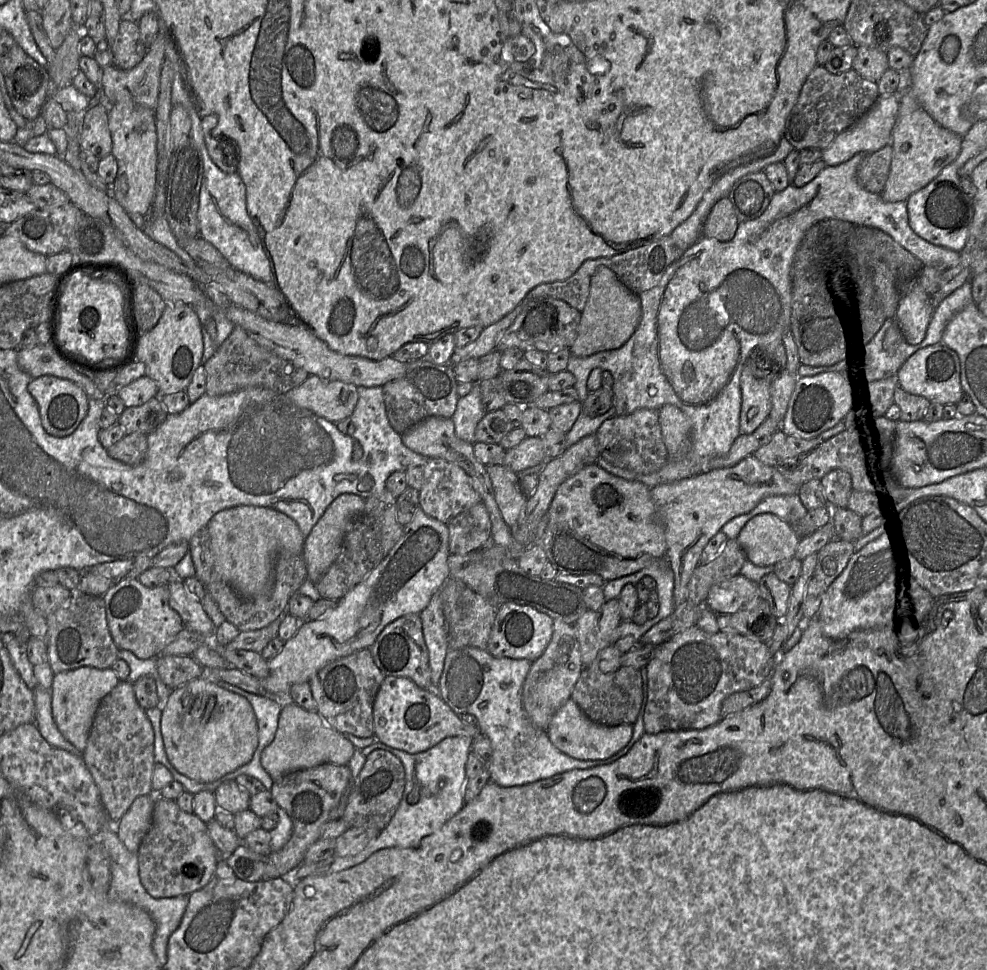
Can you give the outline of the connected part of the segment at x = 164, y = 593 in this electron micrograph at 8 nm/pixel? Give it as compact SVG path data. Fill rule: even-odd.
M138 579L113 584L102 596L109 632L118 649L128 650L139 659L157 658L169 640L183 628L183 622L169 605L168 584L149 588Z

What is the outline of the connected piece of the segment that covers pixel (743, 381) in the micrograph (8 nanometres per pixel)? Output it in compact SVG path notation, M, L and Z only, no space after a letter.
M746 362L741 373L740 385L742 392L740 431L743 435L749 435L771 412L771 383L755 377Z

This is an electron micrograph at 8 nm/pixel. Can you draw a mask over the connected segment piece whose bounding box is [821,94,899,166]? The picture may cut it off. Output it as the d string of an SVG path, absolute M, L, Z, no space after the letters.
M897 94L879 96L876 103L855 123L836 136L833 142L821 150L827 166L835 166L850 160L858 153L872 153L891 144L892 130L899 111Z

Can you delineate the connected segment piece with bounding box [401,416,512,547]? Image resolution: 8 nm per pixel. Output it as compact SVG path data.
M428 417L419 423L408 428L401 434L401 440L405 447L408 449L426 456L427 458L439 458L448 462L454 463L461 467L466 474L472 479L474 487L480 495L481 502L485 505L489 518L491 520L491 539L492 541L503 547L508 547L511 542L510 528L504 522L498 505L495 500L494 490L487 474L486 467L482 465L474 456L473 445L471 443L460 440L454 429L454 423L451 418L443 417Z

